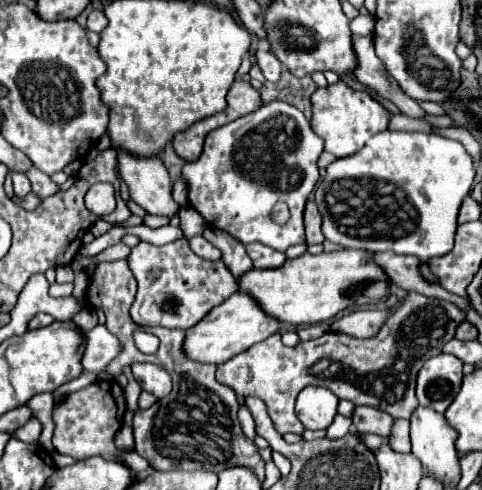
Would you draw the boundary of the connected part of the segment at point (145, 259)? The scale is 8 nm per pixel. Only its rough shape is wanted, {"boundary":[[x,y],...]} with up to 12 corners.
{"boundary":[[189,240],[139,242],[131,318],[187,330],[237,292]]}

